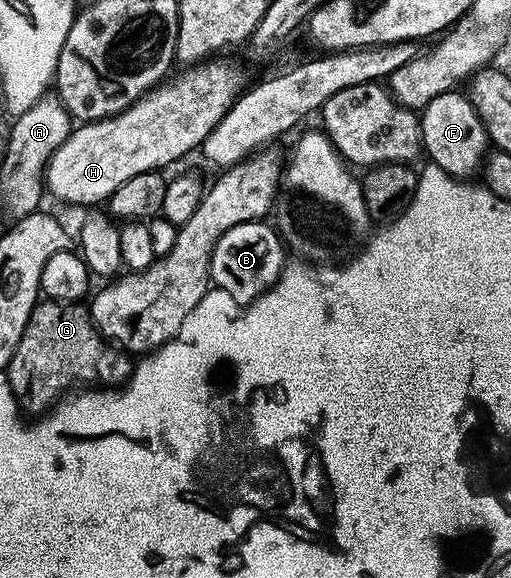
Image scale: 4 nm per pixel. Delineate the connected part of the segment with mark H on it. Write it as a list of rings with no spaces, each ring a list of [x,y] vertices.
[[[205,60],[199,64],[189,65],[181,72],[177,78],[169,77],[167,80],[161,81],[160,85],[153,86],[148,93],[143,94],[132,106],[127,106],[120,114],[115,114],[109,118],[103,118],[97,122],[85,122],[77,125],[68,139],[62,144],[62,148],[58,148],[58,152],[54,152],[54,156],[48,162],[48,168],[44,172],[44,181],[46,183],[46,190],[49,195],[53,194],[60,202],[69,202],[72,206],[88,206],[86,208],[96,208],[101,204],[107,203],[119,186],[126,184],[126,180],[130,180],[139,174],[150,174],[159,171],[160,166],[168,166],[171,162],[179,160],[183,154],[188,154],[192,149],[203,147],[206,136],[210,136],[210,132],[222,120],[222,116],[226,116],[226,112],[233,106],[236,99],[240,97],[242,91],[245,89],[246,81],[240,75],[240,70],[232,62],[220,62],[224,60]]]

